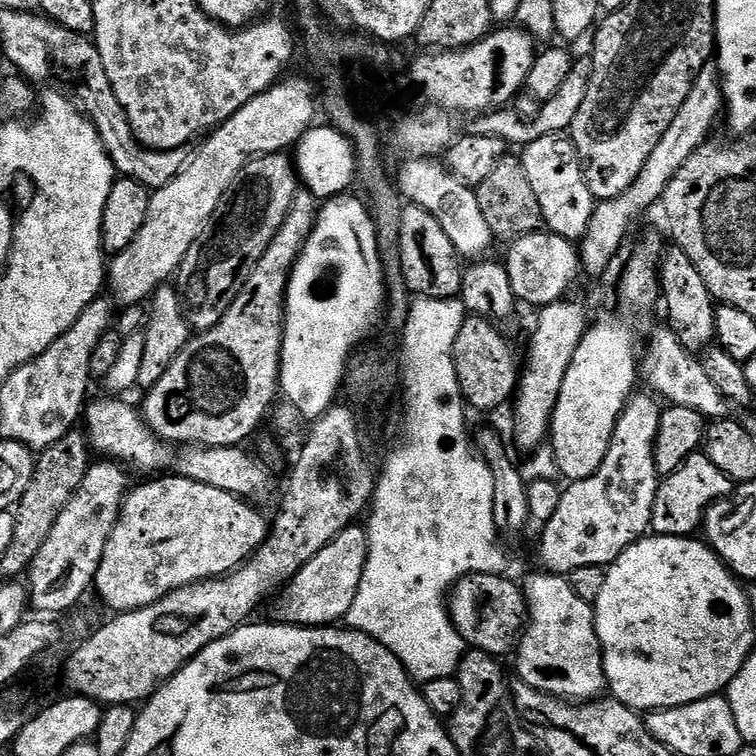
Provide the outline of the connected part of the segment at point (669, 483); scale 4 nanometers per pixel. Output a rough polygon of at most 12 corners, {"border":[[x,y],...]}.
{"border":[[697,450],[663,477],[651,531],[691,537],[732,480]]}

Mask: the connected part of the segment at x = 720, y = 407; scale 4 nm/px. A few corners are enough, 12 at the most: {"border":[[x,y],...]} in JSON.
{"border":[[661,326],[642,376],[668,404],[729,415],[703,363]]}

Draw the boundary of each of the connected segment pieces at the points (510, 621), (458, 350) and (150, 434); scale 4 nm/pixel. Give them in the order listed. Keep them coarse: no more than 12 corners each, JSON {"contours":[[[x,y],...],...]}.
{"contours":[[[470,574],[448,616],[465,645],[504,658],[528,619],[519,583]],[[465,315],[452,351],[465,405],[516,394],[518,352],[486,318]],[[124,398],[93,399],[82,416],[101,457],[160,474],[173,445]]]}

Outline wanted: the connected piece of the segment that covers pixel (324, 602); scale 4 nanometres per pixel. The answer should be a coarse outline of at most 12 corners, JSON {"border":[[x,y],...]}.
{"border":[[342,530],[288,581],[275,619],[339,625],[354,606],[367,531]]}

